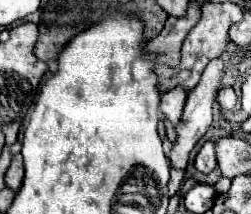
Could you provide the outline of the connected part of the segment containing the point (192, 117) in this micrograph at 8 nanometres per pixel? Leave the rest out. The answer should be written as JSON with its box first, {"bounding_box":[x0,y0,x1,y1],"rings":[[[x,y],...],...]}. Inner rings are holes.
{"bounding_box":[168,58,224,170],"rings":[[[214,58],[206,66],[206,70],[202,74],[202,80],[198,82],[198,86],[188,92],[182,116],[180,116],[180,120],[176,124],[176,142],[172,144],[172,150],[170,150],[170,156],[168,156],[172,168],[176,168],[176,170],[184,170],[186,168],[190,150],[204,136],[204,132],[210,128],[210,124],[212,124],[212,102],[214,102],[214,96],[218,94],[218,90],[222,88],[222,76],[224,76],[224,64],[222,64],[222,60]]]}

